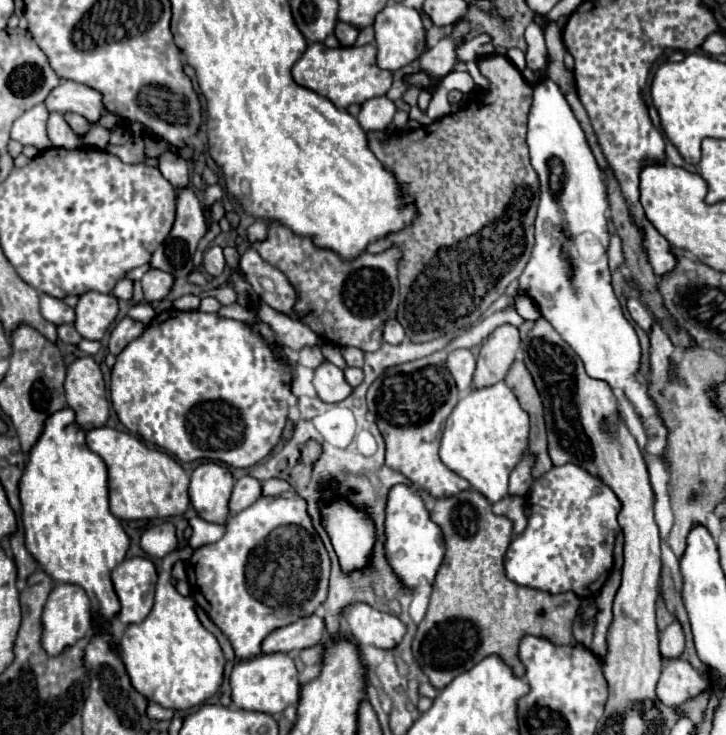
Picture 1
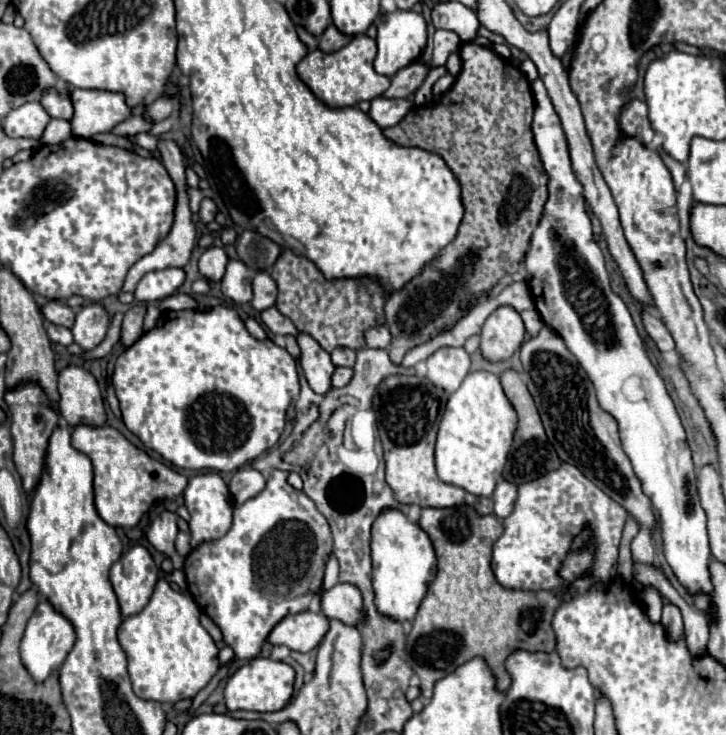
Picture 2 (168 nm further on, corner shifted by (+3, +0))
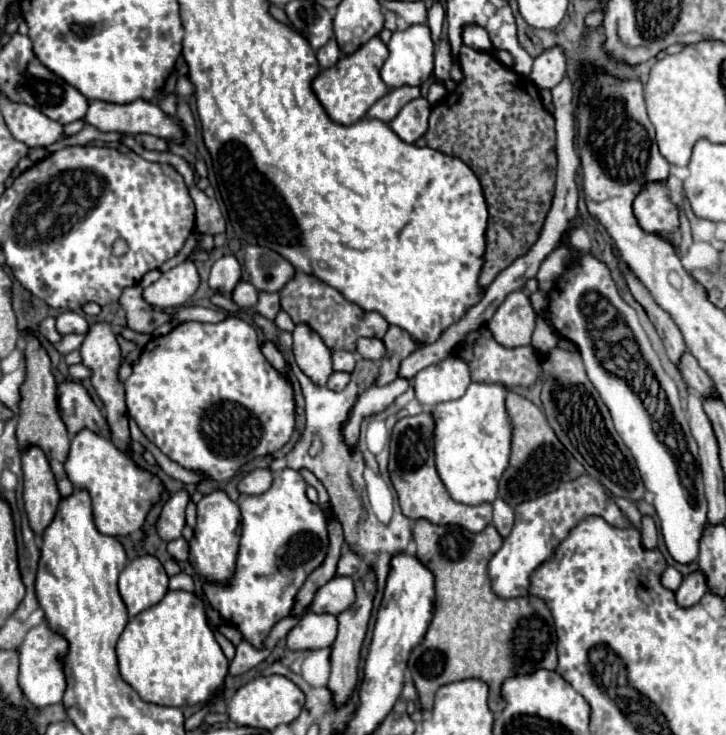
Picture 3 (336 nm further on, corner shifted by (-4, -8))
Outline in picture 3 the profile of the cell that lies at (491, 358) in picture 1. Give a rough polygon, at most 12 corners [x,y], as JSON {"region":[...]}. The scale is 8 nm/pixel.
{"region":[[514,290],[488,320],[498,344],[530,344],[536,312]]}

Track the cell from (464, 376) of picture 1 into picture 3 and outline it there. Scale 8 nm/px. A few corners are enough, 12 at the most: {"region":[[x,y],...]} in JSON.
{"region":[[450,356],[414,376],[420,404],[464,396],[470,370]]}

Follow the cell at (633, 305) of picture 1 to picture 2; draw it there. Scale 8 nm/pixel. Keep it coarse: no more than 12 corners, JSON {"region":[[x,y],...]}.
{"region":[[643,310],[641,320],[661,352],[675,348],[661,318]]}

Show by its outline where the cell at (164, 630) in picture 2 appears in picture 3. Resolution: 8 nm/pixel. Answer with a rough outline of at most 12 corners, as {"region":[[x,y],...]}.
{"region":[[170,590],[116,644],[144,702],[200,704],[228,660],[194,592]]}

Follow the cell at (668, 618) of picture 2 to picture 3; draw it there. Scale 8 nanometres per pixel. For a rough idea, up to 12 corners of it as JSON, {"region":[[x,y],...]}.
{"region":[[688,574],[676,590],[680,606],[688,608],[706,594],[706,576]]}

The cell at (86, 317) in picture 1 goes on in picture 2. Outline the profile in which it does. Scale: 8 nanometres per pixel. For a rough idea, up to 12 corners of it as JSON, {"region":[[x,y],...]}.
{"region":[[85,304],[71,328],[83,350],[105,338],[109,314],[101,304]]}

